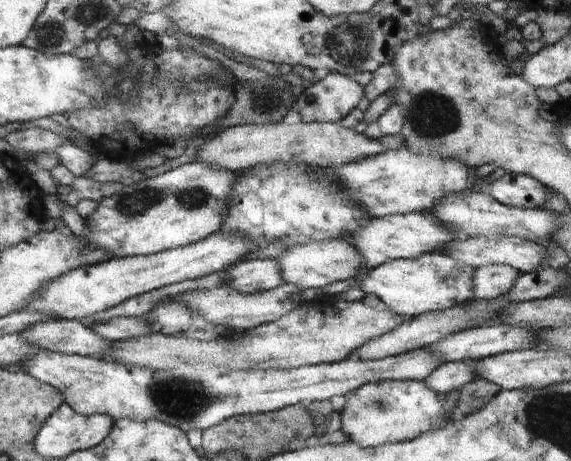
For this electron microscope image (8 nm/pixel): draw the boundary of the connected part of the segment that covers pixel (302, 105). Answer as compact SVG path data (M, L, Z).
M330 72L300 91L294 108L306 123L338 123L365 96L364 87L354 77Z

